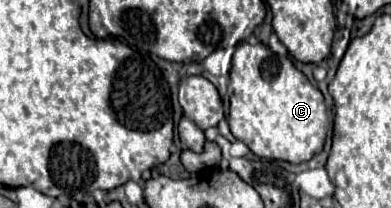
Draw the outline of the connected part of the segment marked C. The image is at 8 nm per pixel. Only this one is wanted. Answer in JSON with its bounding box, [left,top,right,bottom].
[229,42,327,164]

